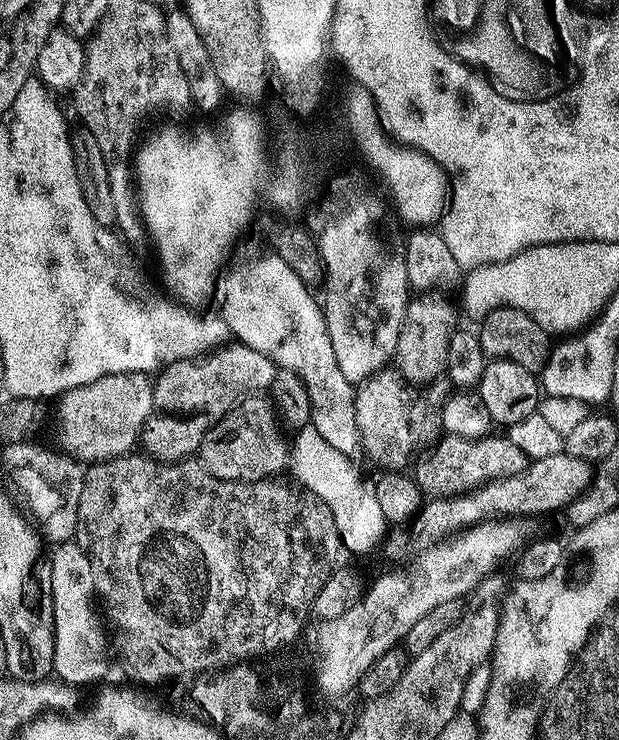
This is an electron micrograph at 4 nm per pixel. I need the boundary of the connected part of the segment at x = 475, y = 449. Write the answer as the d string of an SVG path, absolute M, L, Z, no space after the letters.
M489 434L481 440L458 438L445 435L436 441L432 452L414 471L414 479L421 493L428 498L447 498L462 496L468 492L491 484L495 480L502 480L511 471L514 464L515 448L507 435Z

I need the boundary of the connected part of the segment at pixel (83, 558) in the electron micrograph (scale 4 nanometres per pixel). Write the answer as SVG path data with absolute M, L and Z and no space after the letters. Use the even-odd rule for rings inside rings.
M75 539L57 543L50 555L52 569L52 617L54 618L54 658L52 672L65 685L77 686L103 676L108 664L104 661L106 632L101 617L94 607L94 578L90 558ZM92 604L93 608L92 609ZM101 628L101 629L100 629Z

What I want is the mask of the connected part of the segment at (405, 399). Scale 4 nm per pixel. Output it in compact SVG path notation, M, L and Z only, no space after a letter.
M395 370L375 372L356 388L356 436L364 452L380 470L404 470L412 456L414 441L410 426L409 389Z

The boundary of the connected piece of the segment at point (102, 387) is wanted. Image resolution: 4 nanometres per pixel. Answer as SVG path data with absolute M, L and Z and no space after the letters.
M123 372L68 389L59 397L60 405L56 408L56 432L60 435L59 451L81 462L115 460L118 456L129 455L133 451L132 446L135 442L137 445L143 433L146 418L152 412L152 385L153 381L143 372Z

